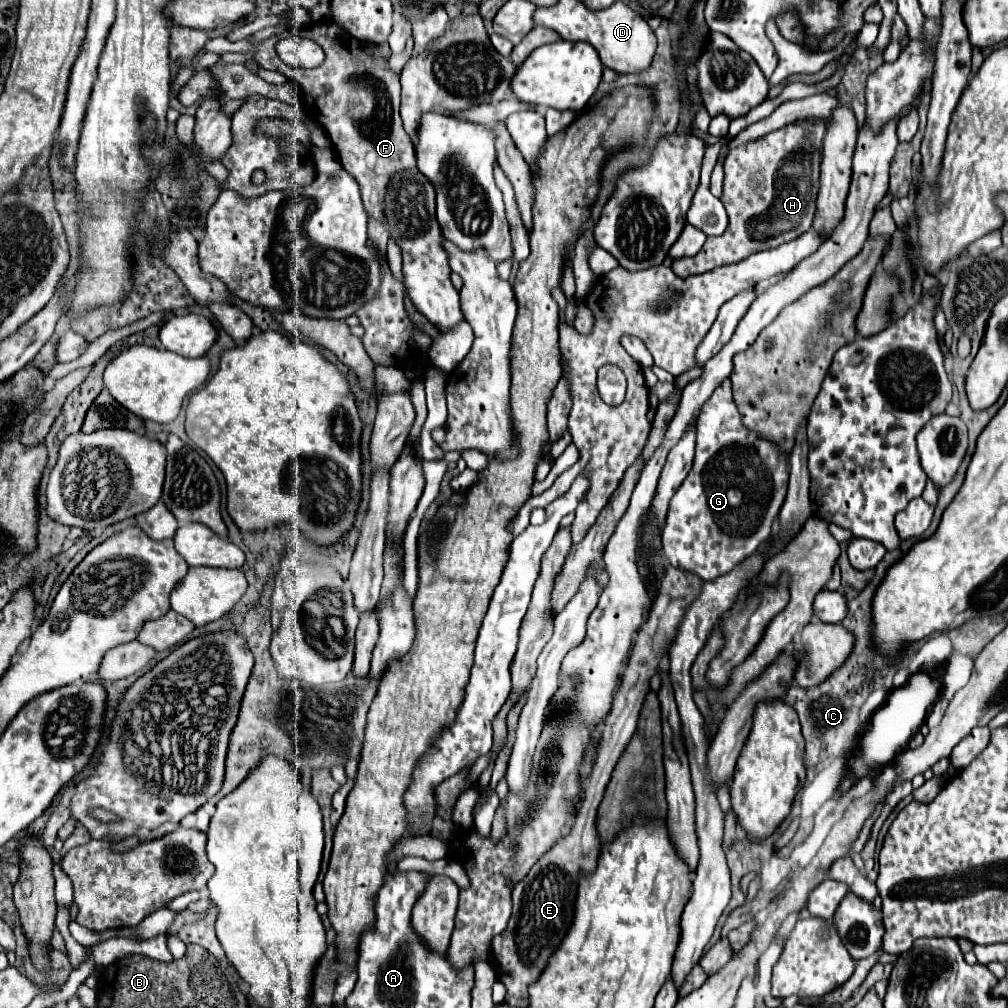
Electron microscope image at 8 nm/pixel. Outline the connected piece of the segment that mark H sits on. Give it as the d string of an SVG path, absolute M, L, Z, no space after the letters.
M824 123L786 125L730 149L724 161L724 195L720 197L730 223L720 237L708 237L698 255L676 259L672 271L682 278L704 273L720 265L738 263L756 251L774 249L806 233L816 211L824 131Z

